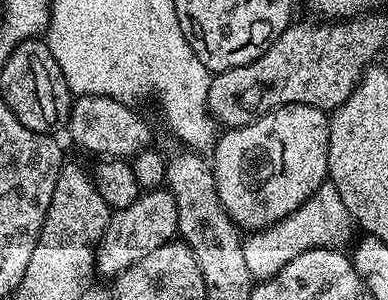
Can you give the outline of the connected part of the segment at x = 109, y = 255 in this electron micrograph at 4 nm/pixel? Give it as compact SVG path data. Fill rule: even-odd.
M145 190L126 208L118 208L110 215L109 224L95 249L95 268L108 278L116 278L127 266L147 258L151 250L170 243L177 236L175 198L167 190Z

